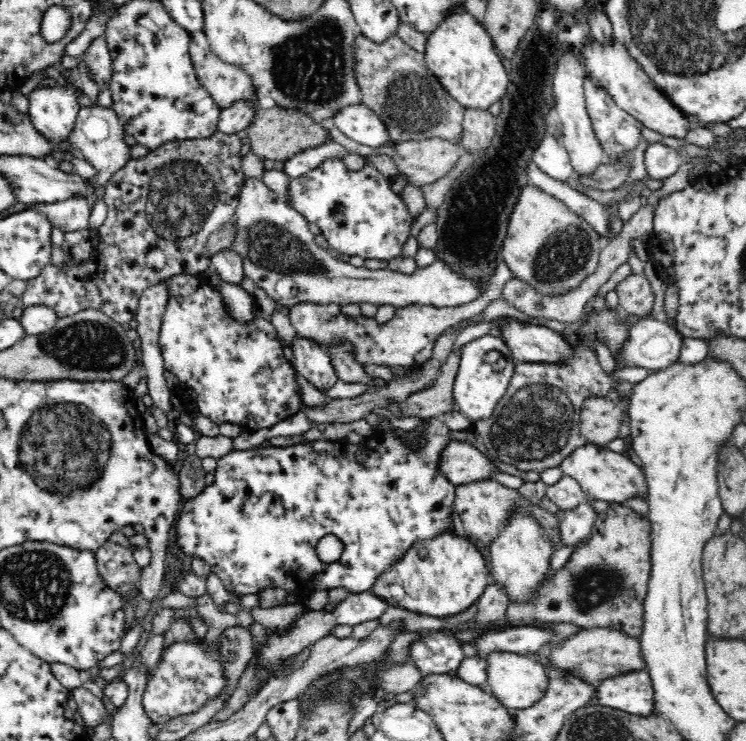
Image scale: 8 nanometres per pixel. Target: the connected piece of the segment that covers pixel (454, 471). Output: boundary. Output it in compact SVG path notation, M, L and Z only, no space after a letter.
M450 441L439 460L439 471L454 486L490 479L498 468L468 441Z

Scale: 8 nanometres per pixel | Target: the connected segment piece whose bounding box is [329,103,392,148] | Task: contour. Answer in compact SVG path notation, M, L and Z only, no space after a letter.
M364 103L341 108L329 124L336 126L348 138L366 146L378 148L392 143L382 119Z

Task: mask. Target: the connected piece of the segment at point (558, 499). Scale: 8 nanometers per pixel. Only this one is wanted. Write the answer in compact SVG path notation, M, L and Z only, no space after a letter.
M562 475L555 484L547 483L546 494L552 504L556 504L559 510L574 510L578 505L588 501L586 493L578 484L578 481L571 476Z

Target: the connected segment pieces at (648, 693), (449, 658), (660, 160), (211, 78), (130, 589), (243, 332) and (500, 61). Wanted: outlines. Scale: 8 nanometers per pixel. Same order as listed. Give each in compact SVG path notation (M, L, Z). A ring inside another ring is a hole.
M647 670L628 672L595 685L599 704L636 716L655 712L653 685Z
M450 628L420 631L420 638L410 644L411 663L424 676L457 671L465 654L453 634Z
M661 142L650 143L644 153L645 169L654 180L671 177L685 160L686 157L680 155L676 149Z
M193 32L189 40L189 55L195 68L197 79L201 85L210 93L214 102L222 109L232 106L236 101L252 101L254 107L258 106L257 89L253 85L251 76L240 67L228 64L218 58L212 52L211 46L207 41L205 32Z
M110 541L95 552L96 568L98 574L102 577L104 584L108 588L113 588L117 592L124 603L123 606L128 606L128 602L136 602L136 600L143 600L139 585L141 584L141 567L134 561L132 557L132 549L127 549L119 544L114 544Z
M176 275L165 279L169 299L163 313L163 322L158 343L164 357L164 367L173 372L178 380L178 389L186 402L190 402L200 415L220 424L238 424L243 430L260 430L294 416L305 406L301 388L297 385L294 363L282 355L283 347L271 322L257 314L252 323L240 323L230 317L224 299L202 276Z
M465 8L450 12L428 36L424 52L428 68L446 92L465 109L488 109L506 94L509 76L504 59L497 53L492 37L486 32L480 18Z

